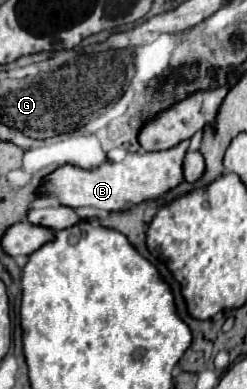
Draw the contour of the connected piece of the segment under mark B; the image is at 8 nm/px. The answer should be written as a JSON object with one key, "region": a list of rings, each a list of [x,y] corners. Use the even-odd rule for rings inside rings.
{"region":[[[181,142],[171,150],[137,152],[127,154],[119,164],[107,162],[97,170],[83,170],[75,166],[61,166],[47,176],[47,182],[39,188],[45,196],[59,198],[61,204],[77,210],[79,216],[104,218],[127,210],[131,204],[157,200],[183,182],[183,156],[189,142]]]}

